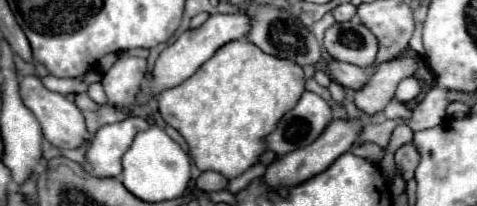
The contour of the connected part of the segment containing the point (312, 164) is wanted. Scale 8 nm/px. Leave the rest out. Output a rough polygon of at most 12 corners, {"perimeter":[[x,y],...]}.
{"perimeter":[[332,120],[314,144],[266,168],[270,190],[314,178],[356,142],[360,122]]}

